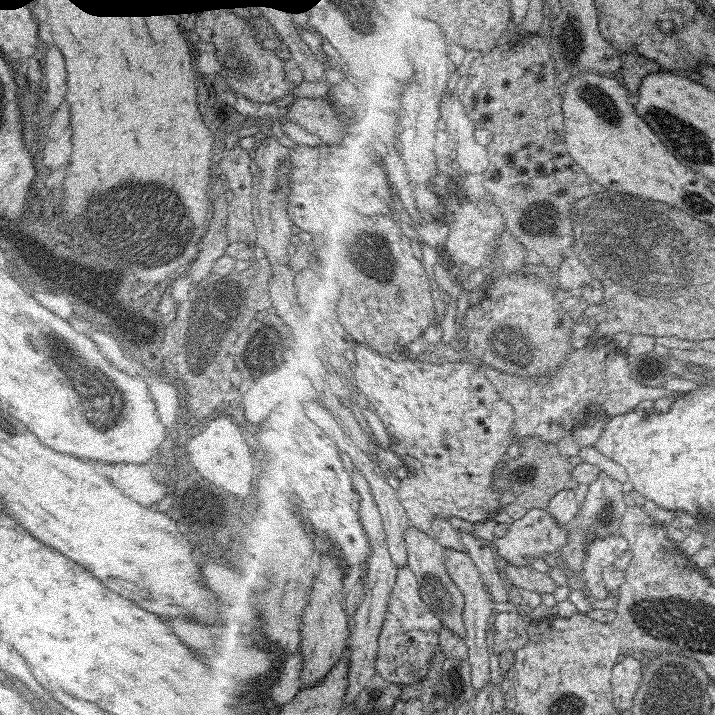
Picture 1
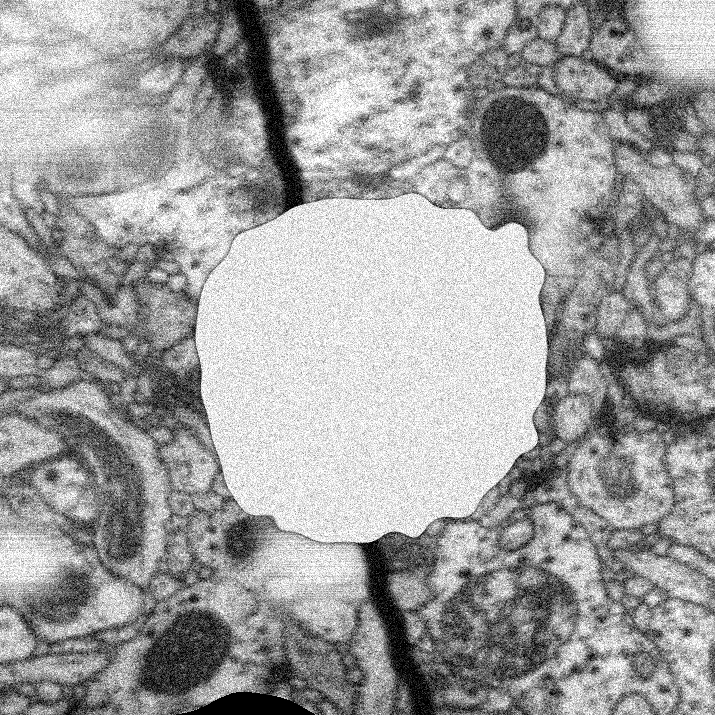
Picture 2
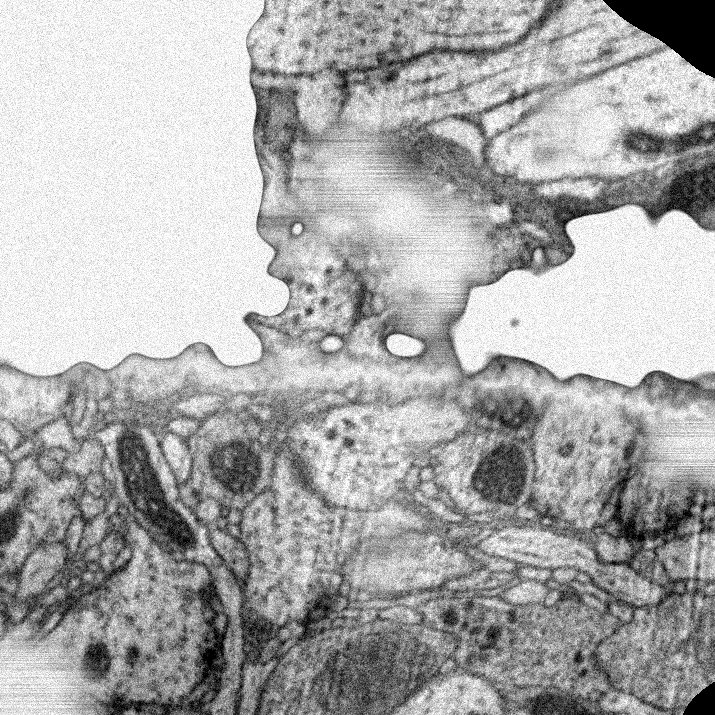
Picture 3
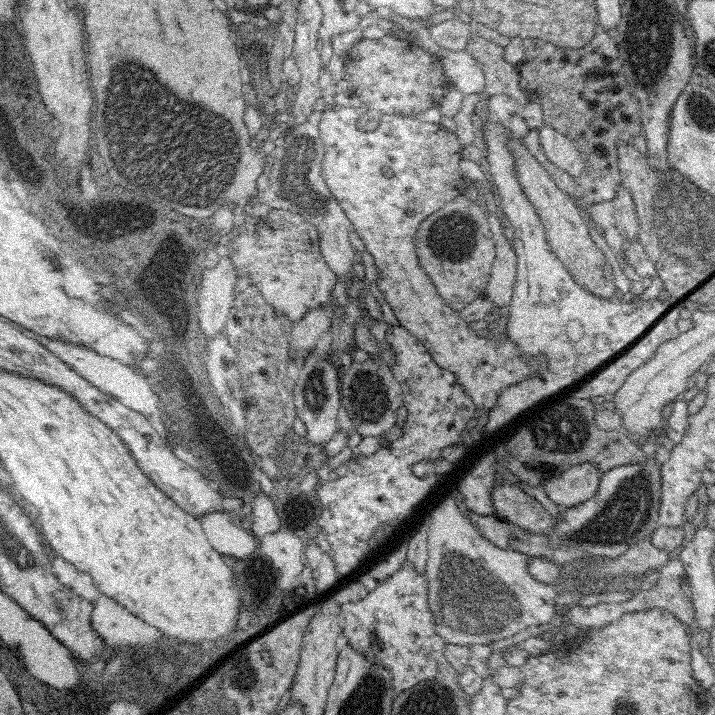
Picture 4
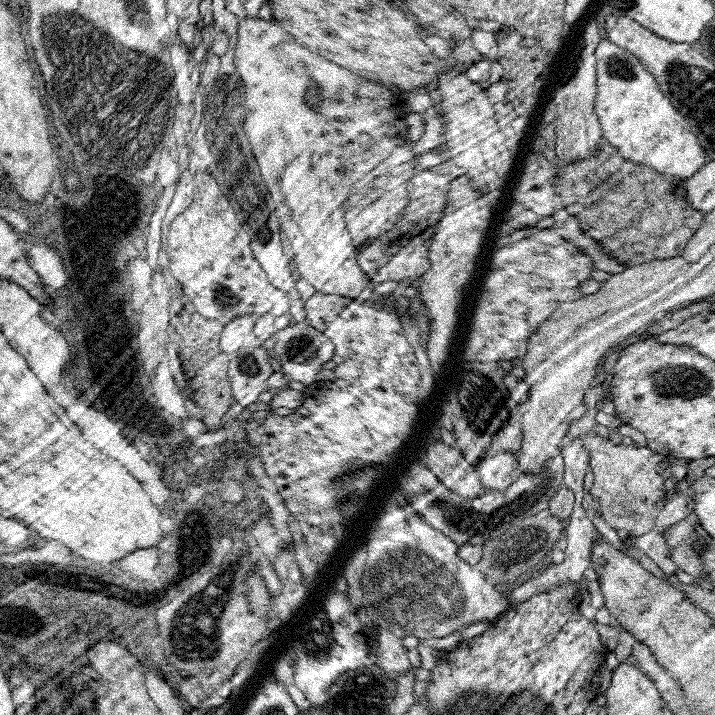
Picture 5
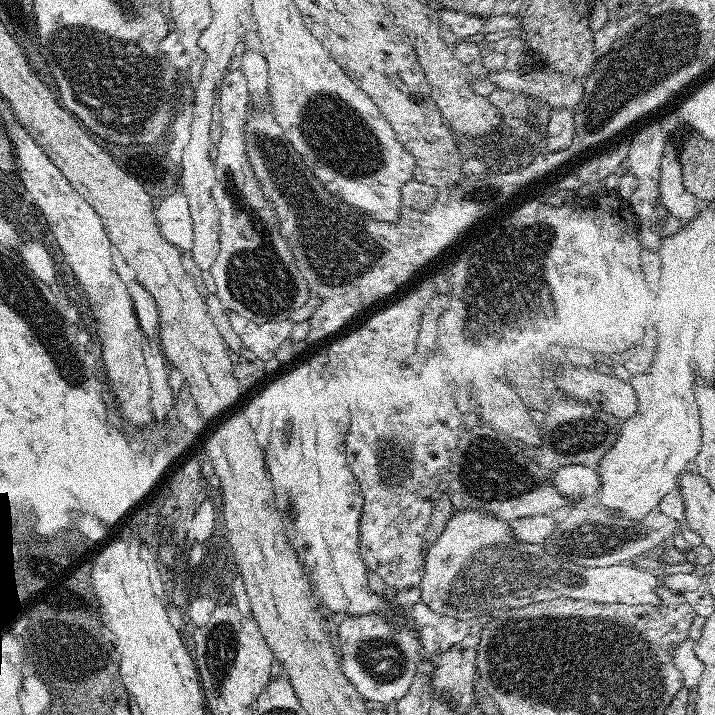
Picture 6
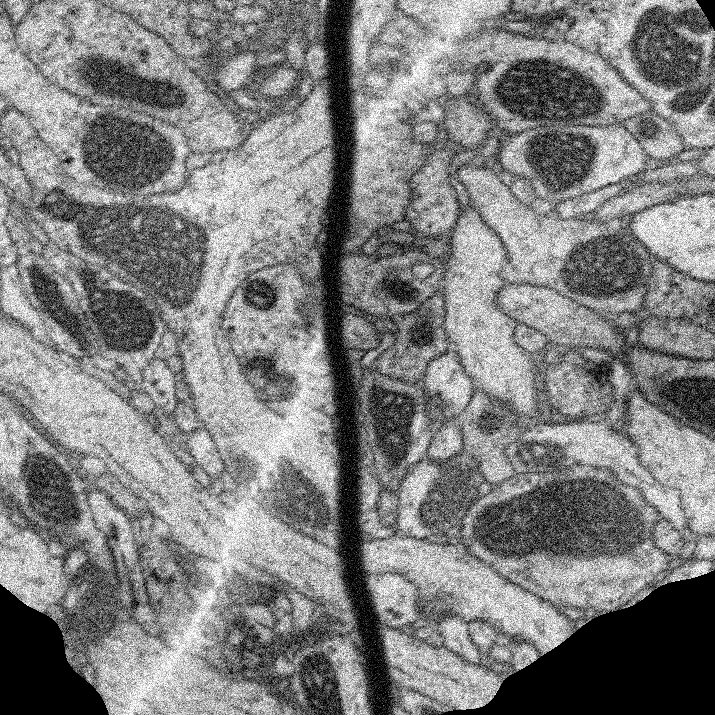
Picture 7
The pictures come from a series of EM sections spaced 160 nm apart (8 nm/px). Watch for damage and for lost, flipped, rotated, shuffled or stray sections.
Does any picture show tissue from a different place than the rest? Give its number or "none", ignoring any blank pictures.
2

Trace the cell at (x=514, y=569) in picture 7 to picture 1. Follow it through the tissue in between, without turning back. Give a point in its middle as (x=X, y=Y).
(x=562, y=682)

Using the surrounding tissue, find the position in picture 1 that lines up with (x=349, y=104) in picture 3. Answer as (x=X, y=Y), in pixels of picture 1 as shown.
(x=141, y=558)

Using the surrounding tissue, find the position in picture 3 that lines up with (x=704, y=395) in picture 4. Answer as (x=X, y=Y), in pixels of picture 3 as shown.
(x=200, y=604)

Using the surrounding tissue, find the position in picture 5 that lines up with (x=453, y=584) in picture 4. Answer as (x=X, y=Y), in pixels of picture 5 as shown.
(x=402, y=563)

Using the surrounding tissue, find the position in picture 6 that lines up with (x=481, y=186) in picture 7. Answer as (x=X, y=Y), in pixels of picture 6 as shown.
(x=692, y=357)

